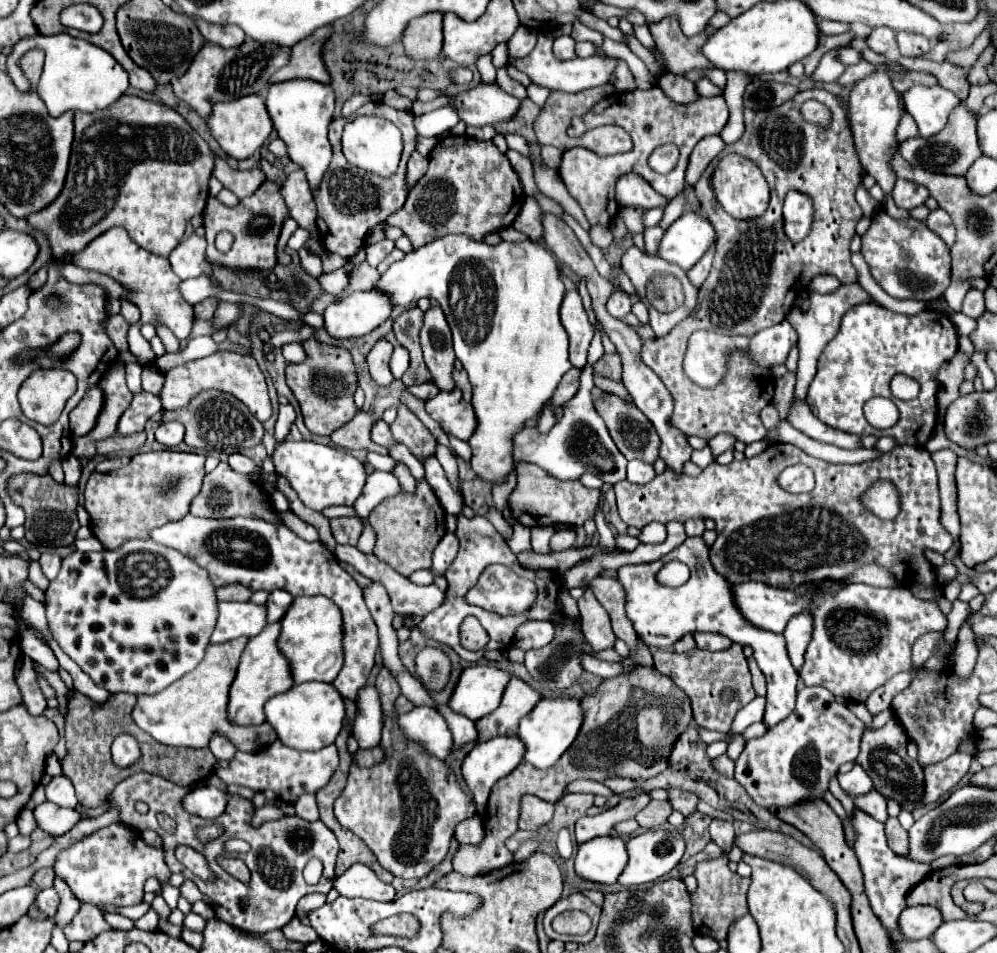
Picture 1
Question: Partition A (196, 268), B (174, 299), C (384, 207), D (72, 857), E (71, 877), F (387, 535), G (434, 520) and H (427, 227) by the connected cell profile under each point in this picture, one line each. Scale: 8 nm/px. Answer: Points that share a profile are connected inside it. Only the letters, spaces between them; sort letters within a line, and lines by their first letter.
A
B
C
D E
F G
H

